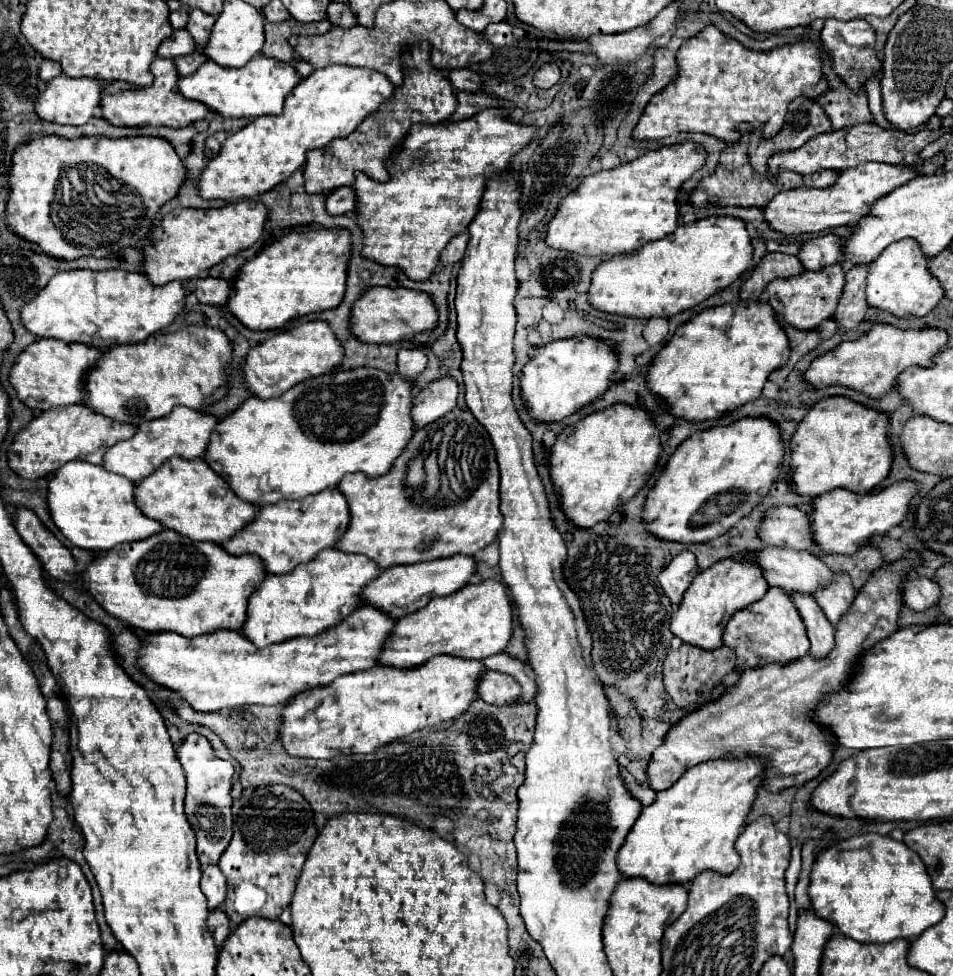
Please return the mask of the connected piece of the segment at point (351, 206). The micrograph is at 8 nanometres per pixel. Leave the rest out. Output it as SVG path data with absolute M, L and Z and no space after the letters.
M341 187L327 195L327 211L331 215L347 215L357 211L357 195L353 187Z

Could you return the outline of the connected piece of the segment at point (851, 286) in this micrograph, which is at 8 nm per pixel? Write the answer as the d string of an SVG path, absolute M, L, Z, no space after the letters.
M865 263L853 265L847 271L845 291L843 291L843 297L839 301L837 311L833 315L839 321L839 325L845 329L853 329L857 323L861 323L867 309L869 309L869 303L865 299L867 275L869 275L869 265L865 265Z

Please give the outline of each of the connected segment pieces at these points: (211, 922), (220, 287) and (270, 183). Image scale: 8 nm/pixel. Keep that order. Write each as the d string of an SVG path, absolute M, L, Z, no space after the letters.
M221 909L211 911L211 913L209 913L209 917L207 917L207 927L209 927L209 933L213 935L213 939L215 939L217 947L221 947L221 945L223 945L223 941L227 939L227 935L229 935L229 931L231 931L227 915L225 915Z
M205 277L197 283L197 289L195 289L195 295L199 299L199 303L205 303L205 305L217 305L217 307L223 307L227 301L229 301L229 295L231 295L231 283L225 281L225 279L215 279L215 277Z
M345 65L315 69L291 91L291 95L287 95L285 111L281 115L253 119L247 127L225 139L221 153L211 159L201 173L201 197L237 201L269 191L285 181L295 169L305 165L307 151L325 147L333 139L355 131L357 125L373 115L381 103L391 101L393 93L393 83L389 83L381 71Z

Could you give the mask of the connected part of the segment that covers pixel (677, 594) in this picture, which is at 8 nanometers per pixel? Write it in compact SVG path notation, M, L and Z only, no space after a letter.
M681 551L659 575L659 583L663 587L663 591L667 593L667 597L671 599L671 603L681 603L683 593L687 591L687 587L691 585L691 581L697 577L699 573L699 565L697 565L697 557L691 551Z

